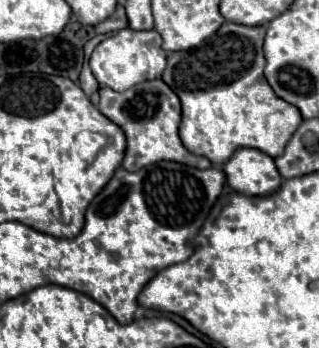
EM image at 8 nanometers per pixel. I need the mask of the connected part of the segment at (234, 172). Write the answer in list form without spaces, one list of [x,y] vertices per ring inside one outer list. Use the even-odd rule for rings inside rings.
[[[238,149],[224,165],[224,173],[228,185],[242,195],[270,195],[282,183],[274,159],[260,149]]]

